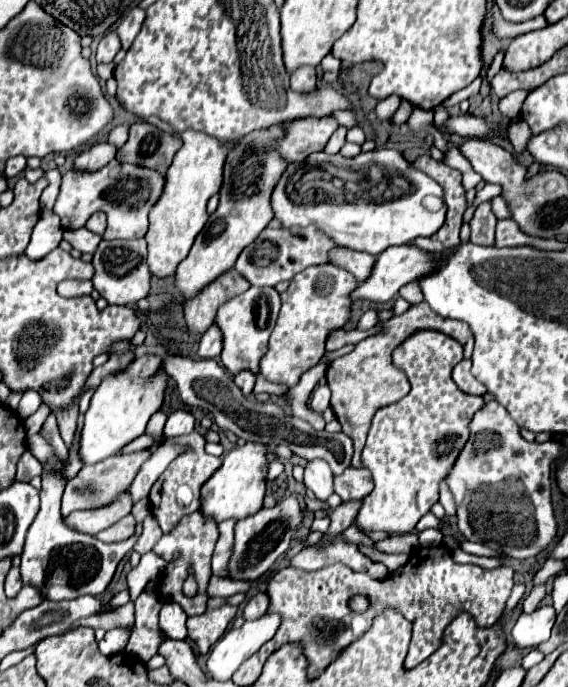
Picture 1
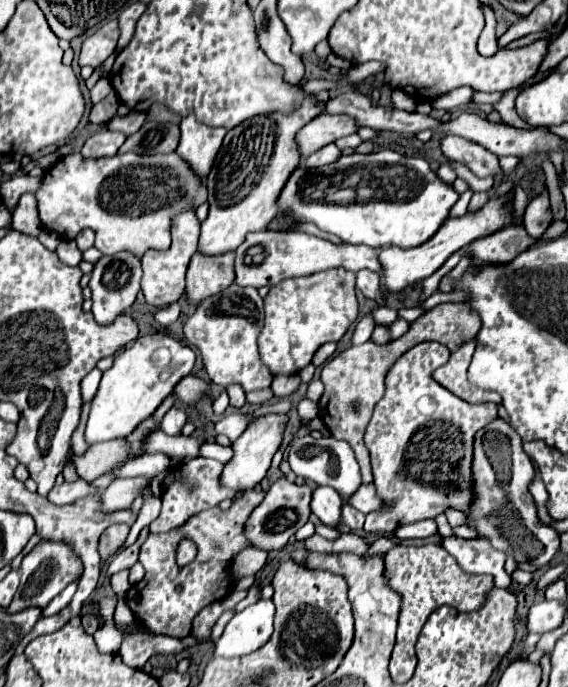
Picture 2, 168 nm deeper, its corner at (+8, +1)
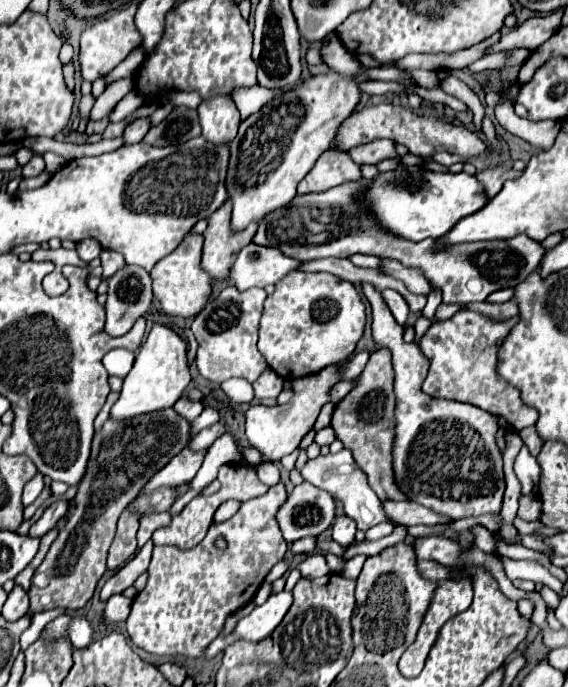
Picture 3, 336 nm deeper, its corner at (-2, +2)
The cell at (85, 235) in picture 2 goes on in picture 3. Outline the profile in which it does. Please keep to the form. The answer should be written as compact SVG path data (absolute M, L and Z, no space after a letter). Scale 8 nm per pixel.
M88 238L88 240L76 244L76 252L78 252L80 260L86 262L86 264L90 264L94 258L98 258L100 250L102 250L102 246L94 238Z

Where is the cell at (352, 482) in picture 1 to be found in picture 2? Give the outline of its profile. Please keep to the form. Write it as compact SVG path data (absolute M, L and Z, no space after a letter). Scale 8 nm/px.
M362 483L362 487L358 487L358 491L354 491L354 495L350 497L350 505L362 513L368 513L380 509L382 501L378 499L372 483Z

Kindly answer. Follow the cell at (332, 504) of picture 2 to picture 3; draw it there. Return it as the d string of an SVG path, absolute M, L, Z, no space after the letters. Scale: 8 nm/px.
M336 516L332 526L332 538L342 548L348 548L354 542L354 534L356 534L356 522L352 522L348 516Z

